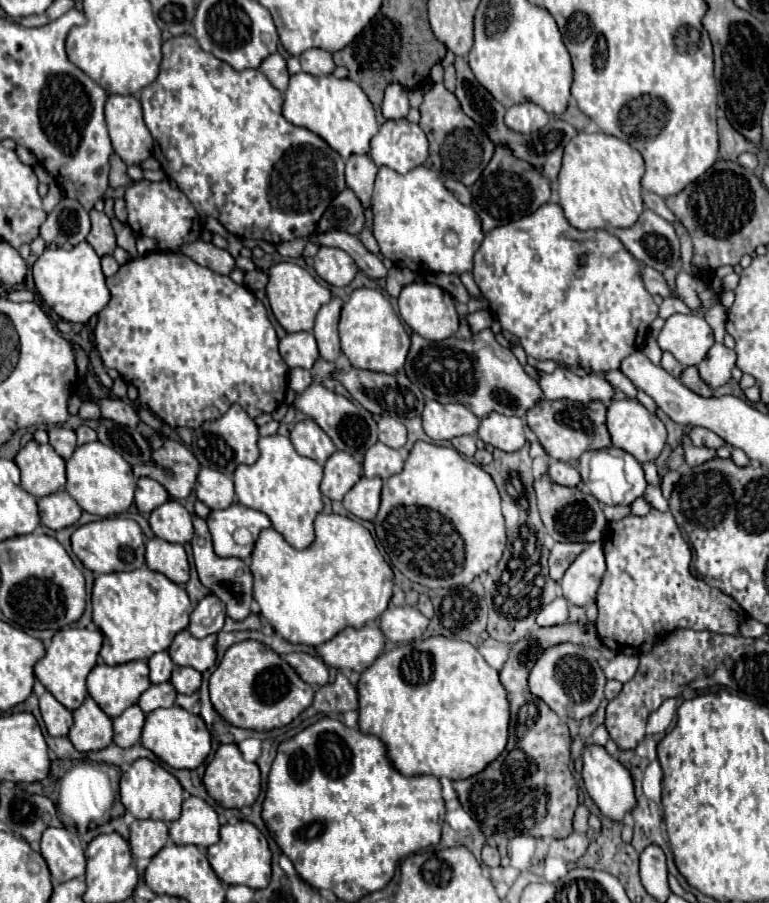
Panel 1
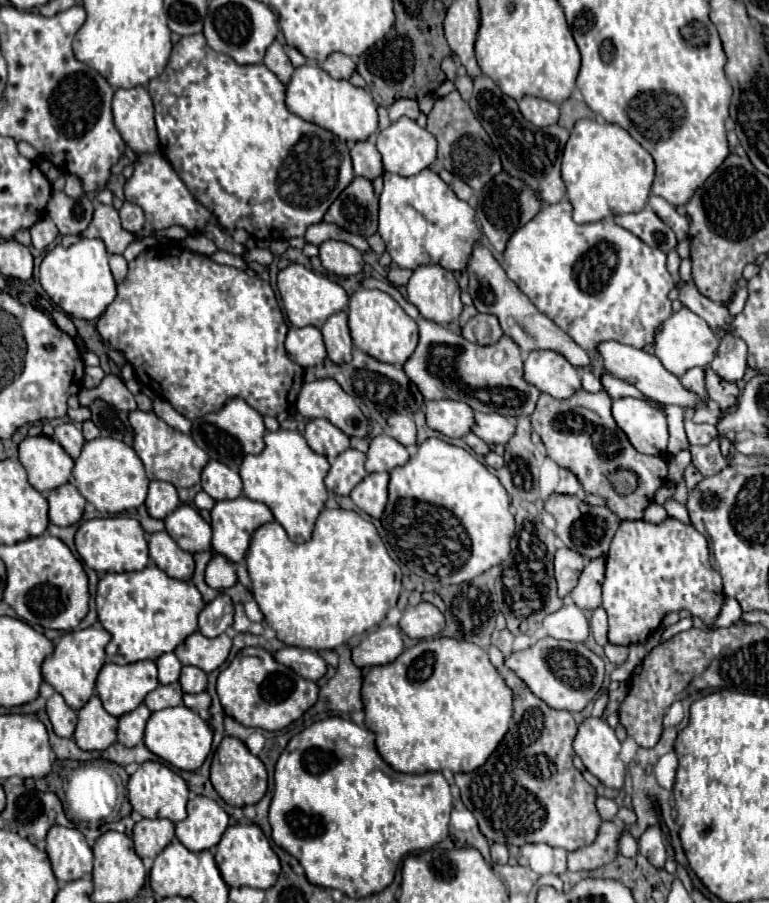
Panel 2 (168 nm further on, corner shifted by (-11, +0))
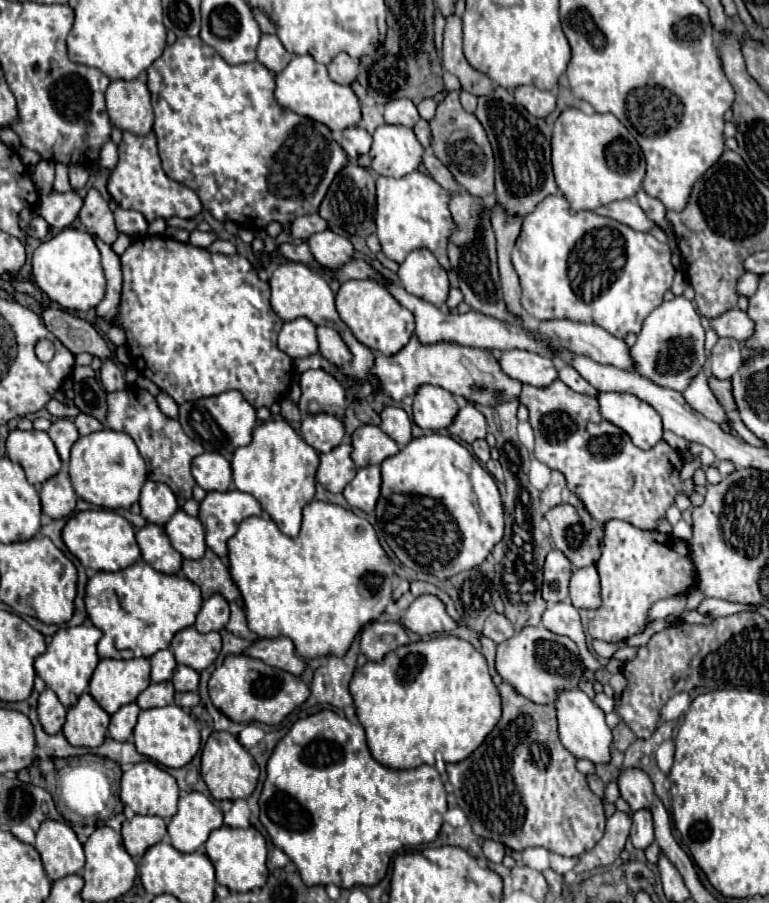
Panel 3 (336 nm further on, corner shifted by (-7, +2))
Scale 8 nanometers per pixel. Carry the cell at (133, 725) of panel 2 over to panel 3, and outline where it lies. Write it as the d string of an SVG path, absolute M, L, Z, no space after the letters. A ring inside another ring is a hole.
M132 702L132 704L126 704L122 706L116 714L110 716L110 726L108 726L108 736L118 740L118 742L124 742L132 736L132 730L136 726L136 720L138 720L138 704Z

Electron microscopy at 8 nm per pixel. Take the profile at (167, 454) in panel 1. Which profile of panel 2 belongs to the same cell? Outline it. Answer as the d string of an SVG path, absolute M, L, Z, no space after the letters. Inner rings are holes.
M134 410L128 414L128 420L134 428L134 450L138 454L138 458L142 460L146 474L150 480L164 480L176 486L178 496L184 504L190 504L194 500L194 496L202 490L200 484L200 474L204 470L204 466L208 464L208 456L202 448L198 448L198 444L194 444L194 440L174 428L170 428L162 418L158 418L154 412L142 412L142 410Z

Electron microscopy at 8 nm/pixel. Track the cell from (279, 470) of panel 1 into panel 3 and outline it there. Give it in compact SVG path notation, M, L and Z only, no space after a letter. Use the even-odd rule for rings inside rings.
M284 420L260 422L252 432L252 442L232 456L232 480L240 492L252 494L262 510L276 522L280 532L294 538L300 532L302 508L314 498L318 452L308 446Z

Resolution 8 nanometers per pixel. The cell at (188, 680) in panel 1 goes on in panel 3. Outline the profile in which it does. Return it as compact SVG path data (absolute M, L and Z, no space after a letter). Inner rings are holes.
M180 664L174 668L172 684L174 684L176 692L194 692L194 690L198 690L198 672L192 670L190 666Z

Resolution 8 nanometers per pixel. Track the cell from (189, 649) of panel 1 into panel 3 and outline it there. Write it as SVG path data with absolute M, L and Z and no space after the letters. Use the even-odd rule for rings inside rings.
M194 626L180 630L172 640L172 654L178 664L186 664L196 672L208 668L220 654L222 642L218 632L200 634Z

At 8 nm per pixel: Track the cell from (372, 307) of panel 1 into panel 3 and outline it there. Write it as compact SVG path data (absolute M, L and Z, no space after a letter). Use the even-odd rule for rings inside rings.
M348 280L336 294L336 310L352 334L374 352L396 354L414 334L414 316L388 292L386 286L374 280Z

